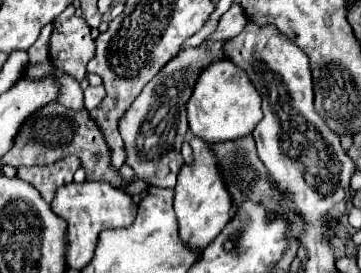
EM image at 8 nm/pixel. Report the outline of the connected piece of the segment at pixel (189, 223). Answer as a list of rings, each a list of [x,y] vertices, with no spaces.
[[[197,137],[191,139],[189,145],[193,149],[193,163],[185,163],[177,177],[175,213],[179,219],[181,239],[189,247],[205,249],[231,219],[233,201],[225,185],[225,179],[219,173],[219,167],[215,167],[215,153],[211,153],[211,147],[203,139],[197,139]]]

